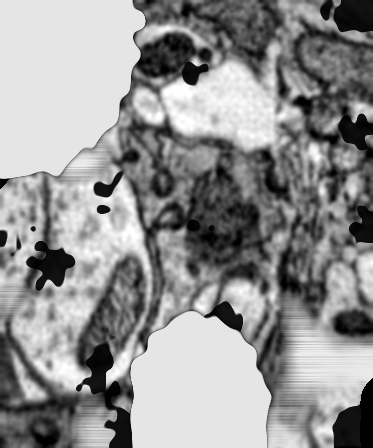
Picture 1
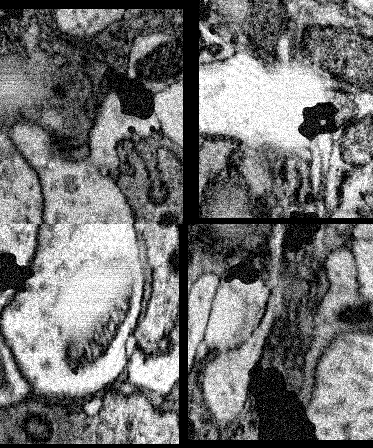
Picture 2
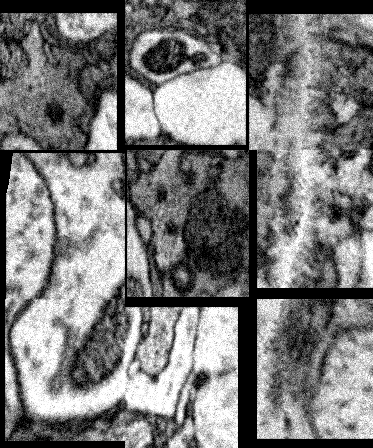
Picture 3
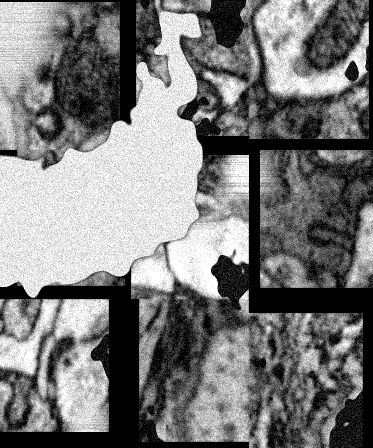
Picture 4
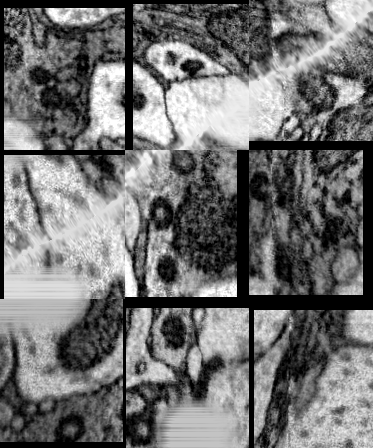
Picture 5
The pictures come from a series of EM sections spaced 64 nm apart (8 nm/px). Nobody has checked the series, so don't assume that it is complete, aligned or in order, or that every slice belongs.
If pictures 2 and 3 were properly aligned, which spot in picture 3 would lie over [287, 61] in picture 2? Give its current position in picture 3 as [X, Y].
[273, 88]

